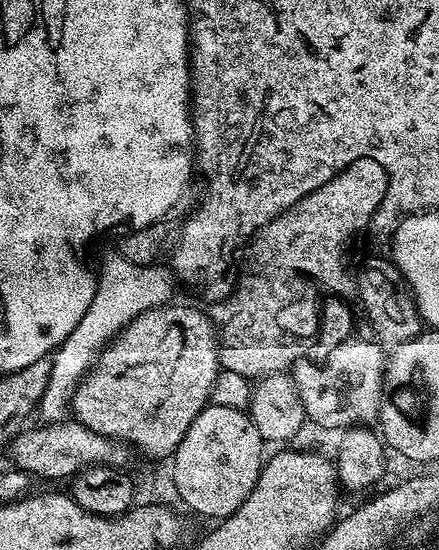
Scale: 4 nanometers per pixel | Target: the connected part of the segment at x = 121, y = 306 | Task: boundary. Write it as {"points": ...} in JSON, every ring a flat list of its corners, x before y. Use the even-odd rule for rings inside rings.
{"points":[[120,255,111,256,111,260,103,266,102,272,100,268,100,279,96,294,92,298,92,306,88,306,84,318,76,322,76,330,68,334,66,341,56,349,50,360,48,386,44,390,40,405,43,421,58,422,65,417,62,415,68,412,68,405,73,401,90,369,95,367,99,355,119,332,125,330,141,312,171,303,173,296,170,295,174,292,176,276,169,267,161,263,136,266,136,262,128,262]]}

